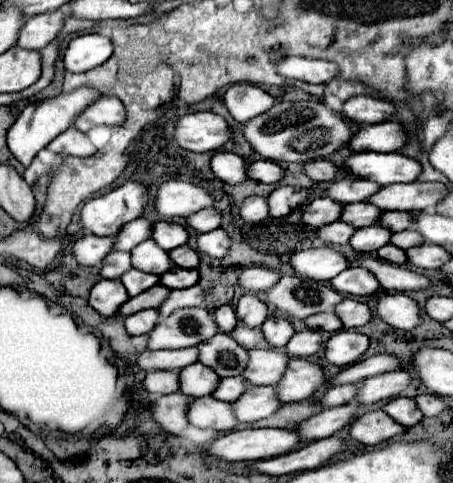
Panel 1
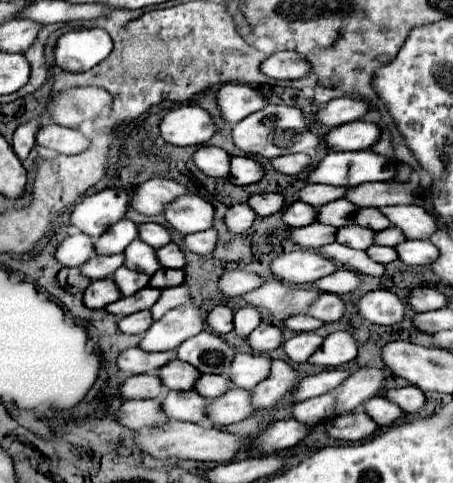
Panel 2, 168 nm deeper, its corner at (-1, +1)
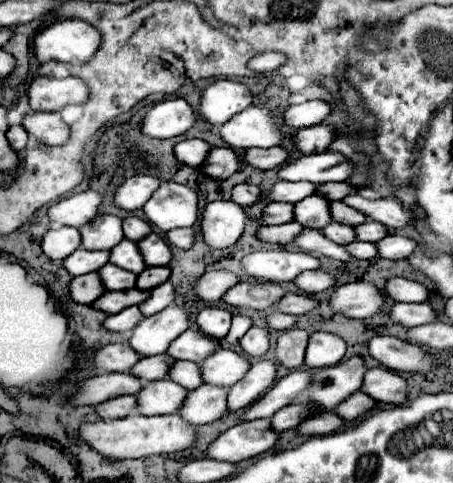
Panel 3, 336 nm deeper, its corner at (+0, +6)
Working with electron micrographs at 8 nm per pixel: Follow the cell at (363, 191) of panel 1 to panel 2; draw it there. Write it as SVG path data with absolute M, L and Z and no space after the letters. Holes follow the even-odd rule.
M309 183L299 191L299 201L305 201L313 207L321 207L321 205L327 205L331 201L337 201L337 199L345 197L345 193L347 193L347 189L343 189L343 187Z

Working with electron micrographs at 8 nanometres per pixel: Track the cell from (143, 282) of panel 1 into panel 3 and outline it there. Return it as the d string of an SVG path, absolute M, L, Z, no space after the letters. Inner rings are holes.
M110 262L98 270L98 276L106 290L128 290L136 286L136 274L122 270Z

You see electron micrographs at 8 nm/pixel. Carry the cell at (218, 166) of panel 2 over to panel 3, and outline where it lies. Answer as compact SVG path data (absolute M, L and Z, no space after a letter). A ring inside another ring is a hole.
M182 140L174 146L174 156L180 164L198 168L204 164L208 150L210 150L210 144L206 144L204 140Z

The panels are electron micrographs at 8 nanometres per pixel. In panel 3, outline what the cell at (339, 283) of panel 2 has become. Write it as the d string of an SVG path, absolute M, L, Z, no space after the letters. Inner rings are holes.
M312 270L312 272L302 272L294 284L304 292L304 294L318 294L334 286L334 276L324 272L324 270Z

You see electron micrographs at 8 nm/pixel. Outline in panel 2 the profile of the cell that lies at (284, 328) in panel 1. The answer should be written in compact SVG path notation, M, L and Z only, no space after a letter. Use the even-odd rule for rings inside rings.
M263 321L247 339L249 339L249 345L253 347L255 353L269 353L281 345L283 333L279 327Z

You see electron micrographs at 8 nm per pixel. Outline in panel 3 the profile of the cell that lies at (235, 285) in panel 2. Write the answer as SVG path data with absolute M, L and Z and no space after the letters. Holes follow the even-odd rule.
M214 270L214 272L206 272L196 280L194 286L194 294L200 302L206 304L214 304L218 302L224 292L228 288L232 288L238 282L238 276L234 276L232 272L224 272L224 270Z

